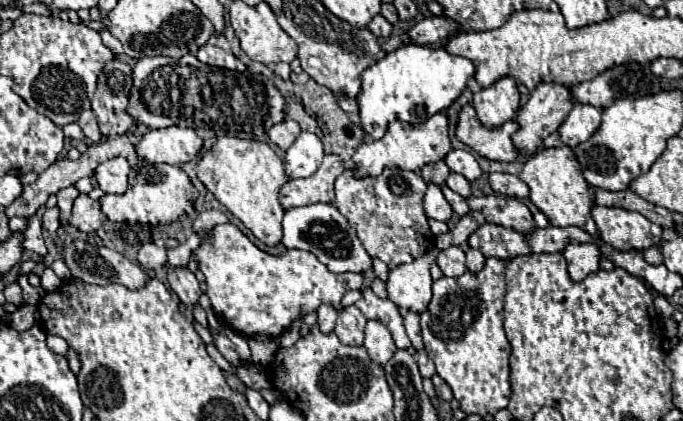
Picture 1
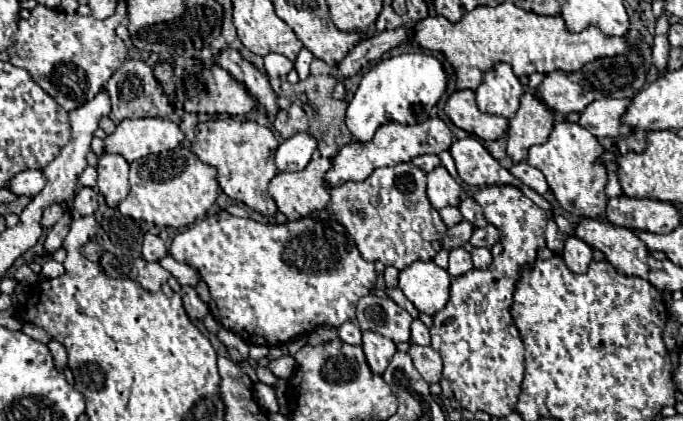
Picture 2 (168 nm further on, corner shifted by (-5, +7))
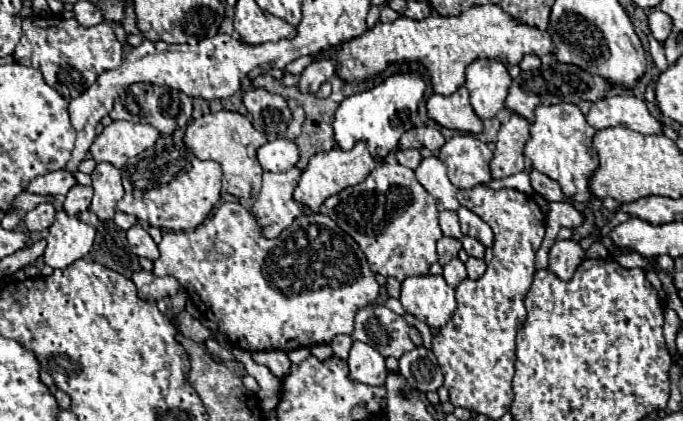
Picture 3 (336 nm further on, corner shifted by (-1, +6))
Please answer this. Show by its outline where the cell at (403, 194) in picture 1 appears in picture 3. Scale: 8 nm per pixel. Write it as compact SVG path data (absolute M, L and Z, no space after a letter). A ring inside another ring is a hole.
M395 159L379 163L363 183L355 187L347 187L339 195L329 197L325 201L325 207L327 207L327 215L357 241L373 273L381 273L383 277L391 275L397 281L403 281L405 277L411 275L425 275L429 267L437 261L435 243L443 233L437 223L439 211L435 207L435 201L431 201L431 195L421 187L421 183L415 177L415 171L399 165Z

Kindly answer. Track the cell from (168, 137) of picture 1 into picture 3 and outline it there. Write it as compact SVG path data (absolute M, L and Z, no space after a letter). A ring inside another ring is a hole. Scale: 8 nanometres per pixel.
M113 121L103 129L101 135L95 137L91 145L91 155L97 163L107 161L115 167L123 167L129 157L151 149L159 137L161 135L153 125Z

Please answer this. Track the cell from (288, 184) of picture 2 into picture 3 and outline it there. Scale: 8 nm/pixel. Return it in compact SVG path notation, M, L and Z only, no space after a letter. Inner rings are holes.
M297 167L283 173L263 173L263 187L251 213L261 225L265 237L277 237L307 209L303 203L293 199L301 173L303 169Z

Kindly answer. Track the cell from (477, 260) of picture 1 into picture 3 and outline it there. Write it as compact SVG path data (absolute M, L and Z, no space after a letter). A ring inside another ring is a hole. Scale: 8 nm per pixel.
M469 257L465 265L467 265L467 275L469 275L471 279L481 277L481 275L485 273L485 267L487 267L487 263L485 263L483 259L475 259L475 257Z

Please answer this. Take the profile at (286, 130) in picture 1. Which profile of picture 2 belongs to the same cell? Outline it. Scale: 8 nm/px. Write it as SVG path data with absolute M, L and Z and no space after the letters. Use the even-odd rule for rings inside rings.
M291 104L287 110L281 110L273 118L273 126L281 134L281 138L291 138L293 134L307 132L307 128L309 128L307 116L305 116L303 108L299 108L299 104Z

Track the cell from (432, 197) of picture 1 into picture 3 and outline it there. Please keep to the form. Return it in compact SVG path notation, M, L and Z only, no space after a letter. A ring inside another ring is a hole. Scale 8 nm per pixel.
M427 157L421 161L419 169L415 169L417 181L429 191L429 195L435 199L439 211L457 211L461 205L457 201L457 187L449 181L445 165L437 157Z

